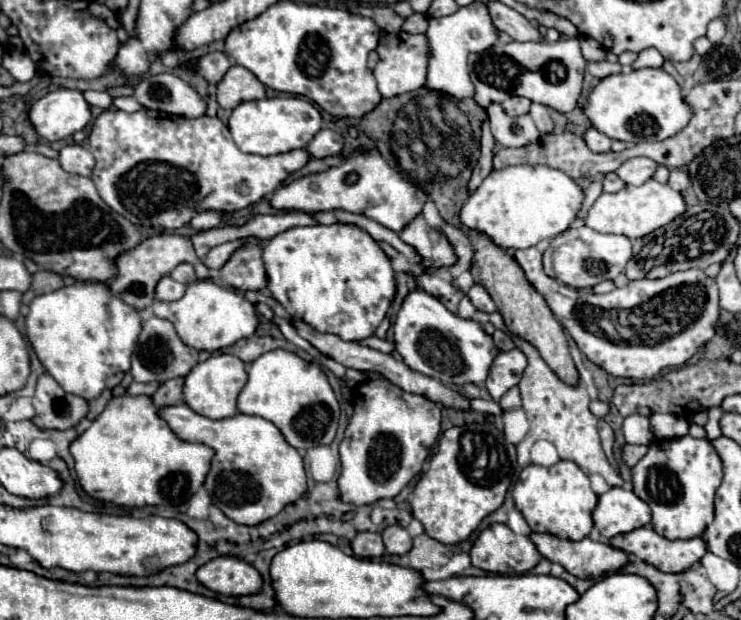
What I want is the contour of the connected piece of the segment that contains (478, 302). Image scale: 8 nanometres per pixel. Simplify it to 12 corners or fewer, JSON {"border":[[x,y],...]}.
{"border":[[473,285],[467,297],[479,311],[493,313],[493,299],[481,285]]}

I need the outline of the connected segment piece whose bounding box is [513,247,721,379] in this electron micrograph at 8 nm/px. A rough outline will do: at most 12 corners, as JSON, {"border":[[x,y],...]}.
{"border":[[513,259],[579,349],[611,375],[653,379],[715,335],[701,269],[597,295]]}

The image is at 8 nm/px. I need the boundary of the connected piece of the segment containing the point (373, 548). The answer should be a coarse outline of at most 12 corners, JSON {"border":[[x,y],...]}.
{"border":[[357,533],[351,549],[361,559],[385,553],[381,535]]}

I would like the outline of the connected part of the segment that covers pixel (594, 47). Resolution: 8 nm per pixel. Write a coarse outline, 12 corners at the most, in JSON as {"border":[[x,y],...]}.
{"border":[[581,37],[581,53],[587,61],[605,59],[605,49],[595,39]]}

